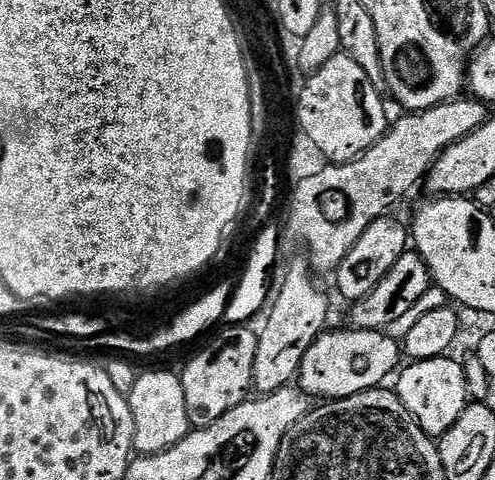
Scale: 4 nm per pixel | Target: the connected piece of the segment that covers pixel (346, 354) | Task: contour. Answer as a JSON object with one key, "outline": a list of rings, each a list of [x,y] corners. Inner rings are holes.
{"outline":[[[326,329],[317,337],[315,344],[311,344],[311,348],[307,348],[307,352],[303,356],[299,386],[304,393],[314,399],[346,398],[355,396],[364,390],[376,390],[384,383],[381,381],[389,373],[392,375],[402,365],[402,343],[398,339],[396,342],[389,332],[348,329]]]}

